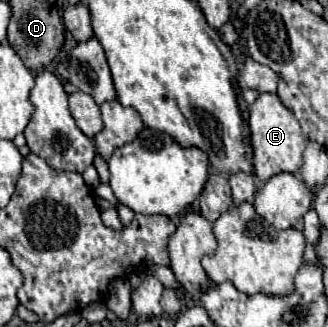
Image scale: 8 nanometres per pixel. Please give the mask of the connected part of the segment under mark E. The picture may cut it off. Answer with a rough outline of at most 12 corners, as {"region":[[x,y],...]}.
{"region":[[276,93],[248,105],[256,177],[302,167],[306,139]]}

